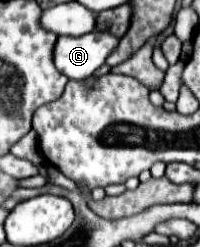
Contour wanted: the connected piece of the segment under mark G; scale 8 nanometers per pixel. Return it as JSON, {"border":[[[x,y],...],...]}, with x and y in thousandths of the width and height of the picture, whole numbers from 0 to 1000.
{"border":[[[440,130],[430,146],[290,146],[270,259],[350,324],[430,324],[530,259],[600,154],[550,130]]]}

